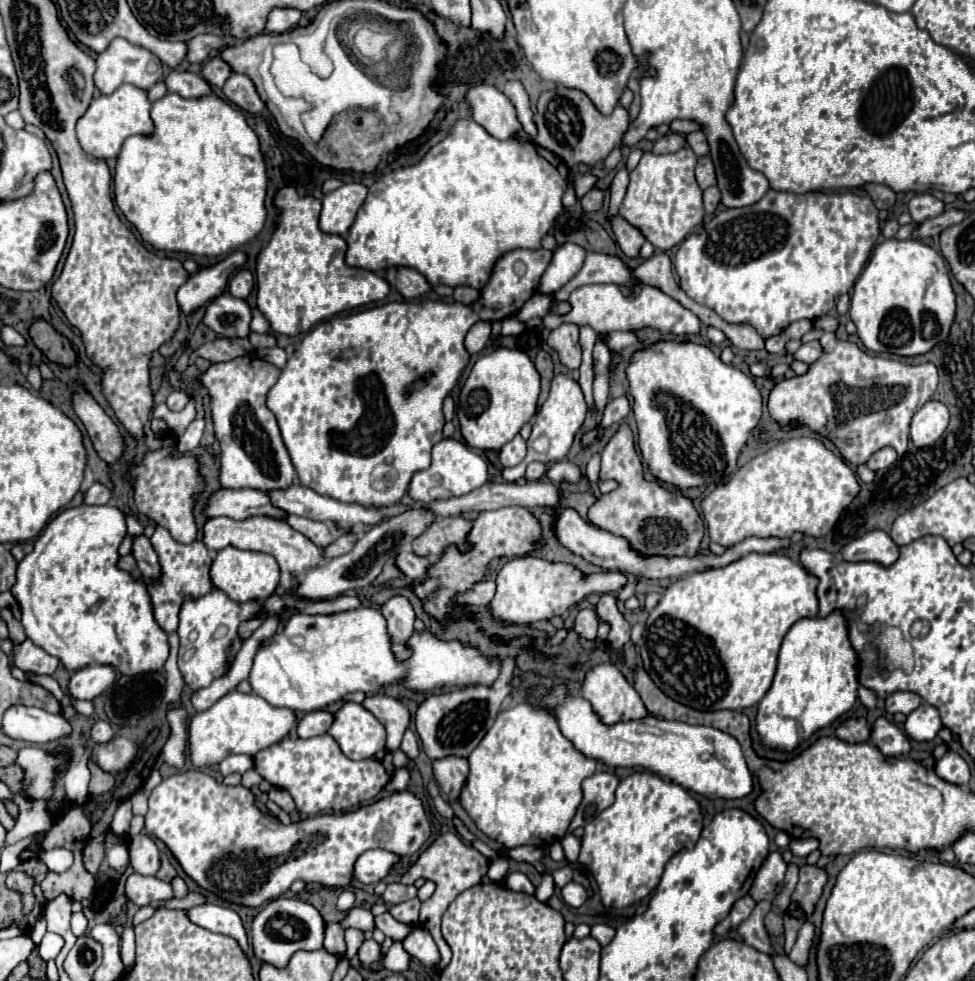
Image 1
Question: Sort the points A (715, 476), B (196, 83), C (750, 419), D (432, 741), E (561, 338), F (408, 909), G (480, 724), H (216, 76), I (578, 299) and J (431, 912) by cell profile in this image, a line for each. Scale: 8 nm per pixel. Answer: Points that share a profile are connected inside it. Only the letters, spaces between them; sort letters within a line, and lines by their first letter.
A C
B
D G
E
F
H
I
J

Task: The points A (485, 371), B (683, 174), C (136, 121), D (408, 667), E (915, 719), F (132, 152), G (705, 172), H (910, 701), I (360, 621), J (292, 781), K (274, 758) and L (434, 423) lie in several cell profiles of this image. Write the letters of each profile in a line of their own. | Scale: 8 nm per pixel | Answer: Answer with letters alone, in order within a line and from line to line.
A
B
C
D I
E
F
G
H
J K
L

